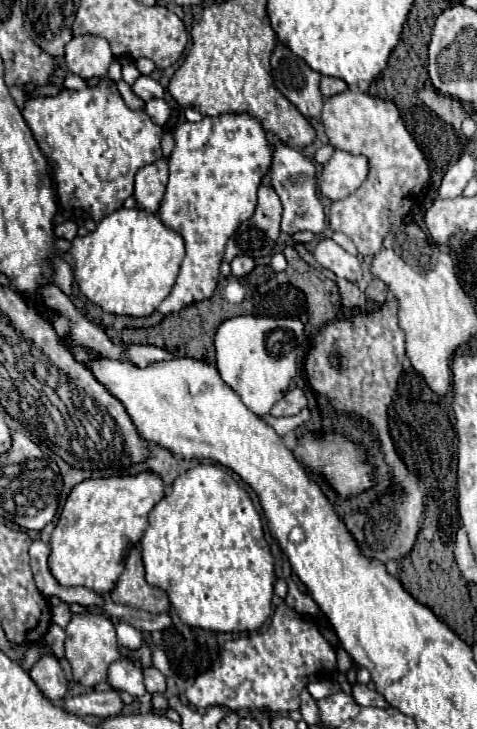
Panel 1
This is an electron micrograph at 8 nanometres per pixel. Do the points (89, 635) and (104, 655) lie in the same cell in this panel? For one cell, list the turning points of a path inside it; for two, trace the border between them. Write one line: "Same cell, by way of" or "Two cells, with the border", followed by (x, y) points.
Same cell, by way of (98, 643)

